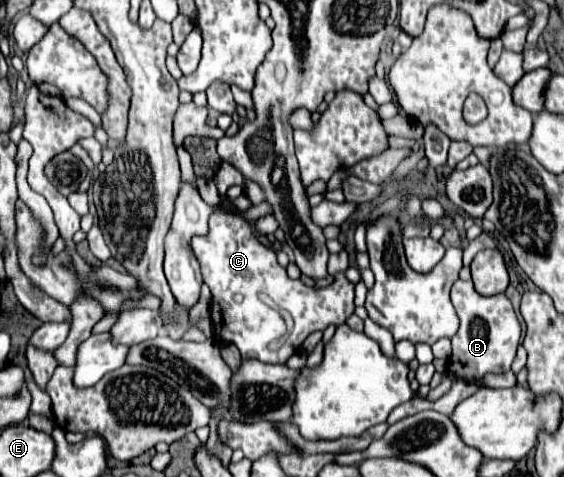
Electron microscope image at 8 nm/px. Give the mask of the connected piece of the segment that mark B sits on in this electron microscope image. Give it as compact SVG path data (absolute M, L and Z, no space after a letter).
M456 281L452 287L452 305L456 309L456 315L460 319L460 329L452 337L452 355L450 355L450 375L452 375L452 387L446 395L442 395L438 401L426 401L426 399L412 399L406 401L404 405L398 405L390 417L388 423L392 425L394 421L402 421L408 415L416 415L426 409L434 409L438 413L452 415L456 405L482 389L482 379L488 373L500 375L510 371L512 361L516 357L516 347L520 343L520 321L516 317L516 311L510 303L510 299L502 295L492 295L492 297L482 297L476 293L472 281Z

